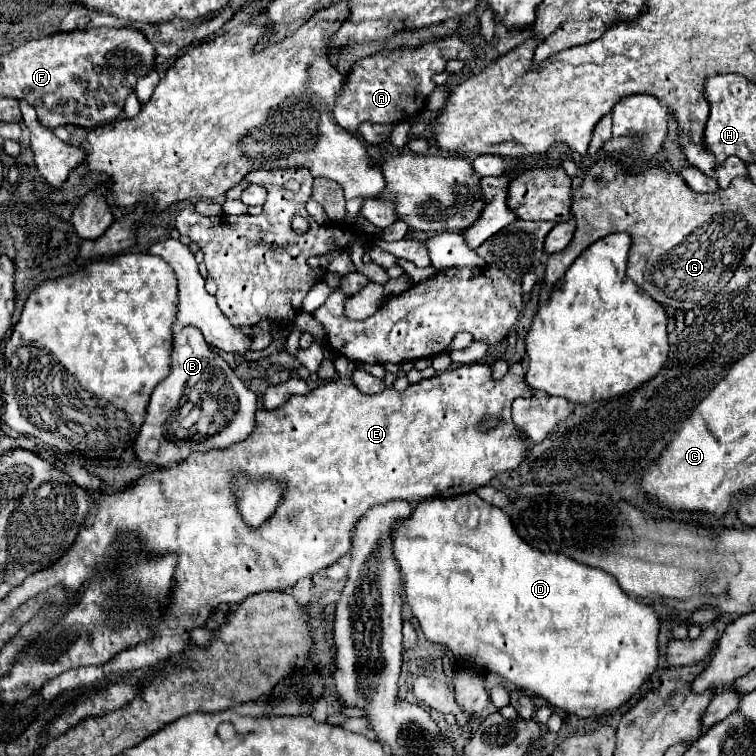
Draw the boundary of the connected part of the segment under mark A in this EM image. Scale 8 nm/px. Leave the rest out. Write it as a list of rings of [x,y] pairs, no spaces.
[[[452,34],[444,40],[432,40],[420,48],[406,48],[406,50],[392,50],[392,52],[378,52],[376,56],[368,56],[358,60],[352,66],[352,72],[346,78],[342,94],[338,96],[334,118],[346,130],[358,130],[362,122],[374,124],[388,124],[388,122],[402,122],[410,116],[422,112],[426,108],[426,96],[434,90],[432,76],[436,72],[444,72],[448,60],[472,60],[472,48],[458,36]]]

